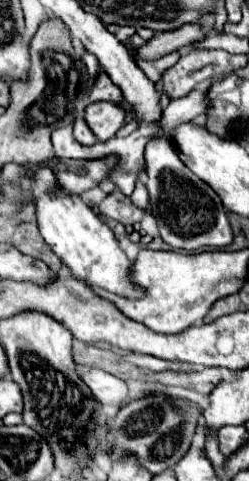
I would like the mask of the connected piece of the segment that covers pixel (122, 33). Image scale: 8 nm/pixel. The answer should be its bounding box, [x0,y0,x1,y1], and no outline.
[107,25,135,43]

